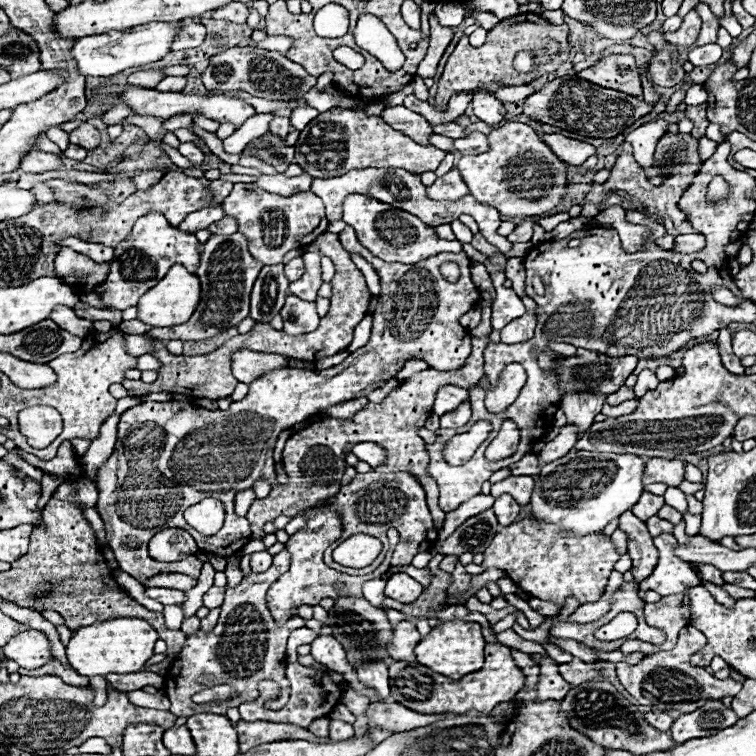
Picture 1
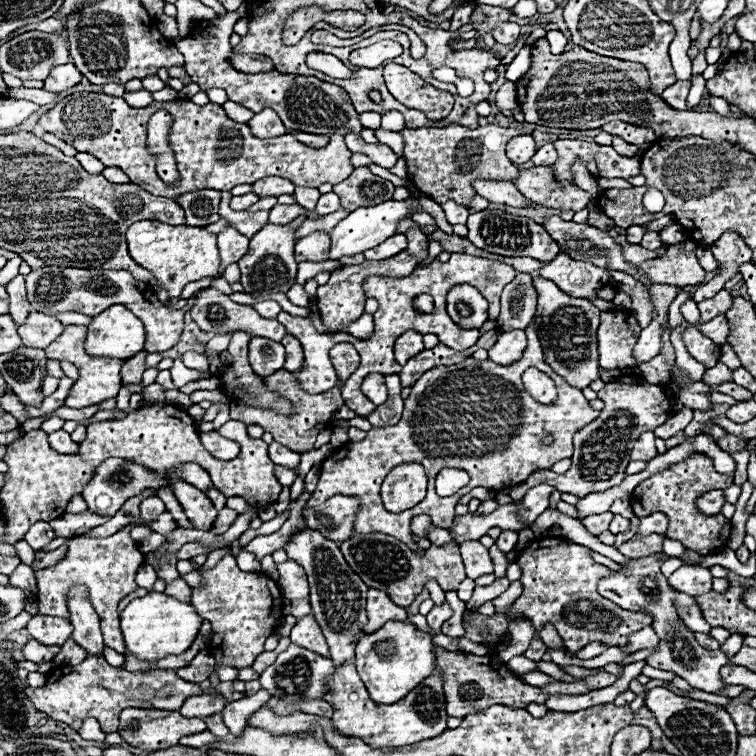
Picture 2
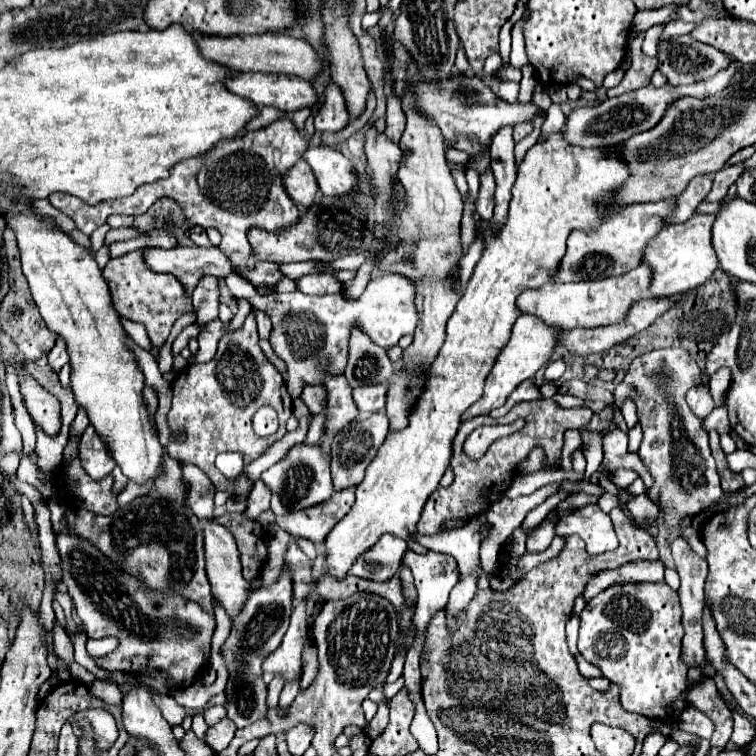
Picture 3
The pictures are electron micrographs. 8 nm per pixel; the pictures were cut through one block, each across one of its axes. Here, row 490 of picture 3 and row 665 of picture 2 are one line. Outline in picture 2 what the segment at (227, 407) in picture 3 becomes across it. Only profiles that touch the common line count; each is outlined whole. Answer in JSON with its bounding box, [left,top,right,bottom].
[192,554,282,668]

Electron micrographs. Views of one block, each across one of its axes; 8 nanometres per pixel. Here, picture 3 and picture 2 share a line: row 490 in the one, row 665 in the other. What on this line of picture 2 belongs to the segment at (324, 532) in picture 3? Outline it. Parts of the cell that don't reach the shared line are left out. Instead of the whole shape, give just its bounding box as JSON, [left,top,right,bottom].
[322,664,446,748]

